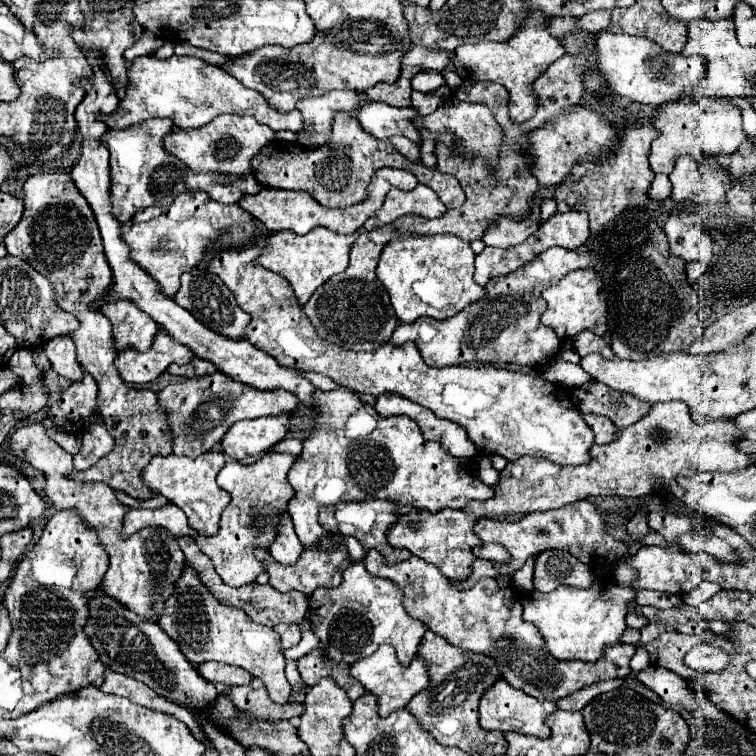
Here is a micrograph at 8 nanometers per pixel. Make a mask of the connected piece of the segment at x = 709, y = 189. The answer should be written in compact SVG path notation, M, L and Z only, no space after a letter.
M681 156L671 172L669 180L673 180L673 200L693 200L693 202L709 202L719 200L731 190L733 176L727 174L727 168L715 164L717 156L705 156L705 160L697 162L695 158Z

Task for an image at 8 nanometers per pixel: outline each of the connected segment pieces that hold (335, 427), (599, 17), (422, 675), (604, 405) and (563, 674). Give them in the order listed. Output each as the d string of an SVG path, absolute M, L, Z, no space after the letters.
M351 390L321 392L321 412L315 414L315 432L303 442L301 460L289 470L295 490L289 516L303 548L315 548L327 536L317 520L323 506L389 498L437 514L443 508L485 502L495 494L493 486L481 482L473 458L451 456L443 444L427 440L409 416L377 416L375 408L361 404Z
M609 10L589 12L589 14L585 14L577 20L577 28L583 30L583 32L601 32L609 26L609 18L611 18Z
M387 644L377 648L377 652L373 652L369 658L363 658L363 660L355 662L351 666L351 676L357 678L369 692L377 694L381 716L387 716L389 712L393 712L397 708L405 708L417 692L427 690L431 686L429 672L427 672L427 662L423 660L423 656L417 656L411 662L411 666L401 666L397 656L395 656L395 650Z
M597 382L575 388L569 394L569 398L581 412L603 414L617 428L625 428L625 426L637 422L645 414L645 410L649 410L649 404L645 404L629 394L613 392L611 388L601 386Z
M375 548L369 550L365 568L369 574L395 580L395 584L403 588L405 610L413 618L421 618L429 630L445 636L459 648L493 656L501 668L503 678L513 688L519 688L539 700L559 700L593 682L625 678L631 672L629 660L635 654L633 644L615 644L613 648L607 648L605 656L593 664L559 662L553 660L553 656L541 652L541 634L537 628L533 628L533 624L521 620L521 592L513 586L499 588L493 578L481 578L473 588L457 590L455 584L451 584L451 580L437 570L437 566L425 562L423 558L411 556L409 560L389 564Z

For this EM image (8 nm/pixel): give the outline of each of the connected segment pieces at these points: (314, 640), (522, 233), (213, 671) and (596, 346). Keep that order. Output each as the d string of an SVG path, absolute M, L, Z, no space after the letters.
M307 616L303 622L299 622L299 630L301 630L301 642L295 646L295 648L289 648L285 650L285 658L287 660L299 660L301 656L307 656L311 650L315 650L319 646L319 638L315 636L315 630L313 630L313 622L311 622L311 616Z
M533 200L531 202L531 218L529 220L525 220L525 222L497 220L497 224L493 224L493 228L489 232L485 232L483 242L487 246L499 246L499 248L517 246L539 228L537 218L539 218L539 202Z
M203 662L203 664L199 664L199 672L201 672L201 676L205 676L205 680L221 684L221 686L249 684L251 678L253 678L243 668L221 664L221 662Z
M583 330L577 336L573 336L571 338L571 346L573 346L573 350L579 356L587 356L591 352L597 352L597 354L601 354L605 358L613 358L615 356L611 352L611 346L603 338L597 336L597 334L593 334L593 332L589 332L589 330Z

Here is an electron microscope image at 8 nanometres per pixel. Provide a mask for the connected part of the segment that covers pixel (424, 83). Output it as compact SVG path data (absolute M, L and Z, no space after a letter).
M419 72L413 78L411 84L413 84L413 90L429 94L429 92L435 92L437 88L441 88L445 84L445 80L443 80L443 76L439 72Z

